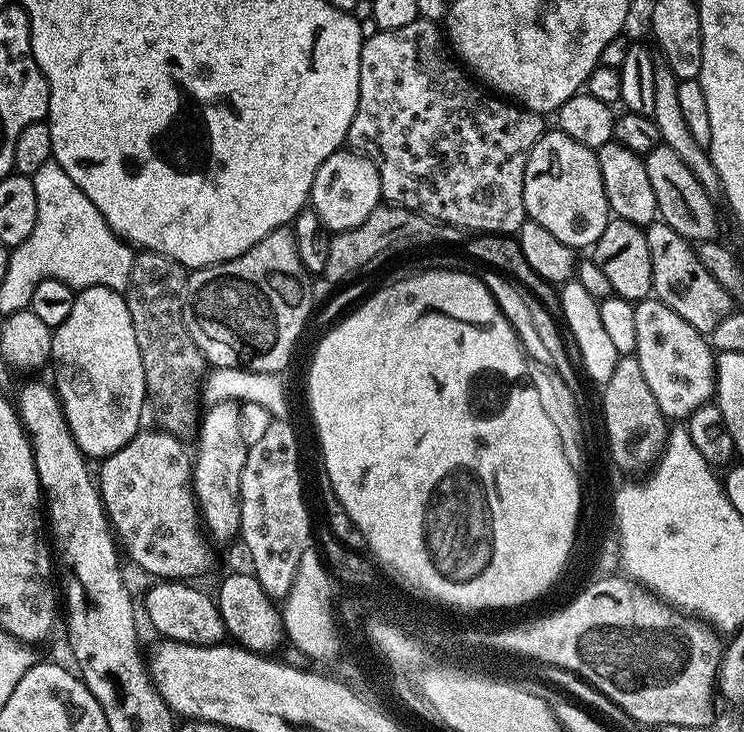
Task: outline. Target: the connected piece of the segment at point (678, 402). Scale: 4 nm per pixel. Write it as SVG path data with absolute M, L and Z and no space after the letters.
M655 298L639 301L635 305L634 339L636 342L635 357L642 370L642 378L646 378L646 386L654 394L661 412L665 417L687 417L696 409L703 409L708 400L714 396L714 352L709 341L701 333L689 326L678 314Z

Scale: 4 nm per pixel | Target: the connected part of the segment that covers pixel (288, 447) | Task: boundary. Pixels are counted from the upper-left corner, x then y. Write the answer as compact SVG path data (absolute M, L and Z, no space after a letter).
M273 419L257 438L247 447L247 457L240 480L240 540L243 540L250 560L252 574L273 600L287 599L296 578L300 558L309 547L310 514L301 494L300 479L294 464L293 439L297 434L286 422Z

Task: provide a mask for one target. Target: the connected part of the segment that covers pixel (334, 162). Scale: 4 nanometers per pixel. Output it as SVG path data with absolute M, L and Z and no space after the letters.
M341 150L333 153L318 168L311 184L309 205L319 225L335 234L359 227L381 200L380 179L372 160L354 150Z

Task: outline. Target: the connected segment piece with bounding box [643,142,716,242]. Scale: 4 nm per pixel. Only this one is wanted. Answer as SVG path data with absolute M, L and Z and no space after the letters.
M663 142L657 143L643 157L646 178L650 180L650 190L656 199L659 219L669 224L680 236L689 242L711 241L716 218L712 210L713 200L699 183L690 169Z

